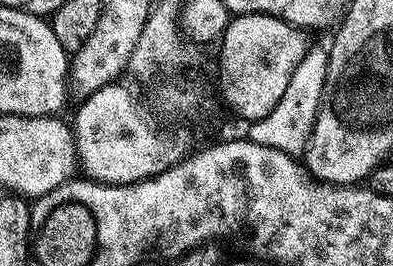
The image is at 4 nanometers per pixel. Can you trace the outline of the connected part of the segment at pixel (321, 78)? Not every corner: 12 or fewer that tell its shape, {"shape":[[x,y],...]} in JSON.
{"shape":[[310,47],[267,118],[248,139],[304,153],[321,105],[328,65]]}

